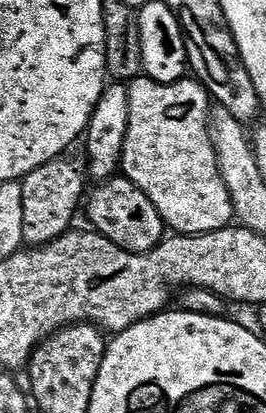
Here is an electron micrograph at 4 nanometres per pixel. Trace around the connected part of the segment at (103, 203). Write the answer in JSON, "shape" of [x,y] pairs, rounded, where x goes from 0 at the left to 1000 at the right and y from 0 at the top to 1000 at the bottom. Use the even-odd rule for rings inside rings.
{"shape":[[[421,426],[376,438],[372,450],[346,470],[320,479],[327,528],[338,554],[357,564],[395,571],[440,600],[504,615],[545,615],[598,593],[620,574],[620,540],[605,513],[560,484],[545,465],[530,465],[474,426]],[[617,557],[617,559],[613,559]]]}

